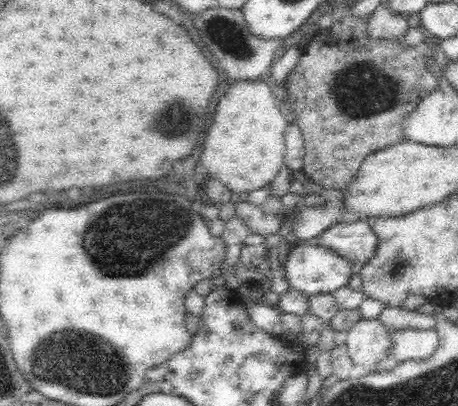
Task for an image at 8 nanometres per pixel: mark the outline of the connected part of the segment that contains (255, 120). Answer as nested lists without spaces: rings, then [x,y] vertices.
[[[264,79],[236,82],[236,86],[228,88],[228,94],[218,104],[214,124],[208,132],[208,138],[203,141],[204,149],[199,159],[202,166],[206,168],[210,181],[224,185],[234,194],[249,193],[264,188],[273,182],[280,168],[285,165],[287,152],[285,126],[289,120],[282,114],[277,102],[277,97],[272,93],[270,86],[266,84]]]

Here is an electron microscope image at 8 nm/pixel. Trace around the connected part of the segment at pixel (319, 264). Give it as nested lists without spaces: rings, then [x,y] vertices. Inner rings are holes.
[[[300,245],[283,252],[282,267],[291,289],[306,295],[333,294],[336,290],[350,285],[356,272],[352,260],[338,255],[334,249],[322,245]]]

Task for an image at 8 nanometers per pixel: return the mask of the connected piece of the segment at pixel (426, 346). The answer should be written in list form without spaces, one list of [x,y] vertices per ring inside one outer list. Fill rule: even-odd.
[[[435,327],[394,330],[392,335],[396,339],[396,348],[392,350],[395,362],[427,359],[436,350],[439,343],[439,334]]]

